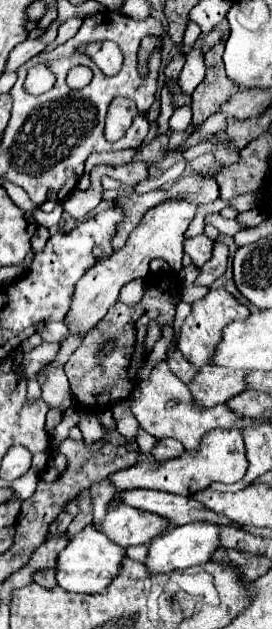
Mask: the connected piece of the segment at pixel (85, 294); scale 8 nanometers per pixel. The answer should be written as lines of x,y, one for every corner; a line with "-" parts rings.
184,198
166,200
164,204
158,204
158,206
150,208
144,214
144,218
140,220
140,224
134,228
134,232
130,234
128,244
122,250
116,250
114,256
94,264
94,268
90,268
78,280
72,306
70,306
68,314
66,314
70,332
86,334
108,312
108,308
112,304
116,304
118,292
120,292
120,288
126,282
130,282
134,278
144,278
148,274
148,264
150,264
152,258
166,260
169,266
176,270
176,272
183,268
180,262
182,262
184,256
184,232
186,232
186,226
194,220
198,208
200,208
200,204
184,200

